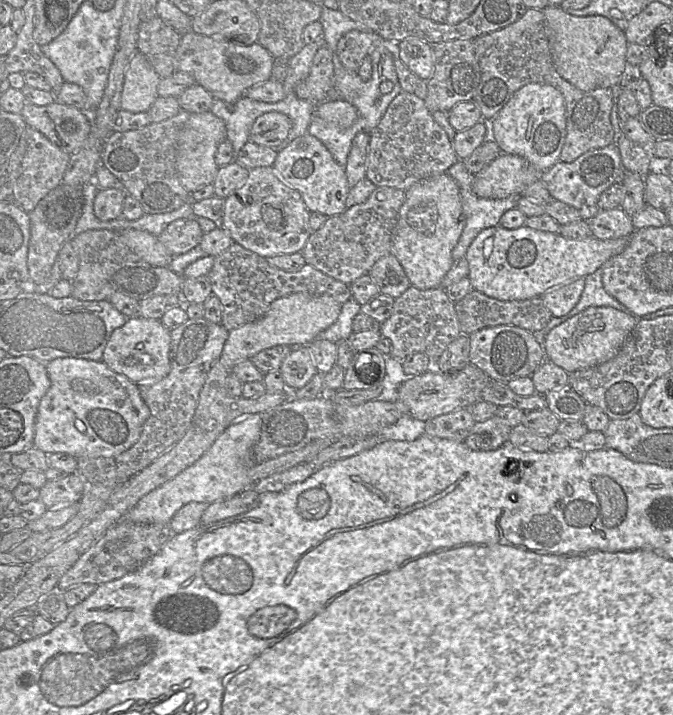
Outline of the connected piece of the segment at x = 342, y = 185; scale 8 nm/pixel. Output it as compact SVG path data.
M309 133L293 140L280 151L273 169L284 183L300 193L310 212L319 212L329 218L341 214L346 209L350 188L345 170L336 163L323 143Z

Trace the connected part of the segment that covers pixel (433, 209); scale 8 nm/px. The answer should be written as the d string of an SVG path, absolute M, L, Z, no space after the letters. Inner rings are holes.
M442 173L415 183L405 194L392 254L401 263L411 286L420 290L439 287L453 264L452 251L466 223L459 186L448 173Z

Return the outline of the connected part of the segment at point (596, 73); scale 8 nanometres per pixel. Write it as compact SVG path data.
M548 5L543 13L553 62L562 78L582 91L619 85L629 45L624 31L600 15L578 17L555 5Z

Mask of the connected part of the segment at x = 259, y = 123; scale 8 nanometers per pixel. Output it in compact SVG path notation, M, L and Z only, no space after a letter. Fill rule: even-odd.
M267 112L256 118L249 140L260 146L276 148L287 138L290 129L288 116L280 112Z

